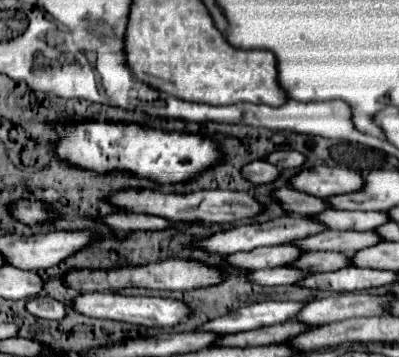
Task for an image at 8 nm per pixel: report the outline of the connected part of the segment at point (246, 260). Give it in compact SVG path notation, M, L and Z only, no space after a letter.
M280 244L280 246L270 246L270 248L256 248L252 252L230 254L228 262L240 268L248 268L248 270L260 270L260 268L288 266L294 260L298 260L302 254L306 252L294 244Z

